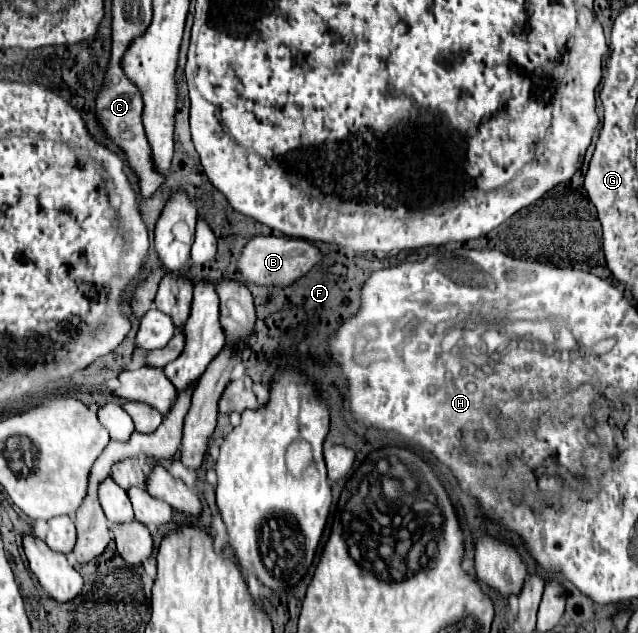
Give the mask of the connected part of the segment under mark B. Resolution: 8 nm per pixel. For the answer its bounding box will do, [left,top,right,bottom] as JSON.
[237,236,319,288]

